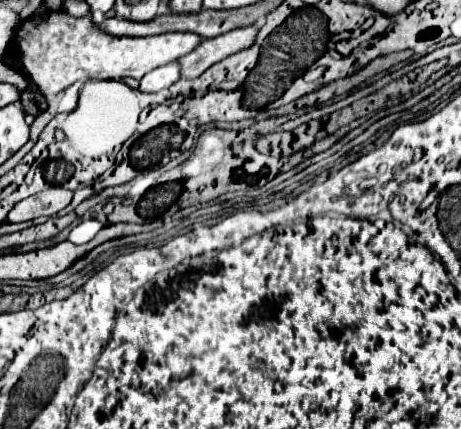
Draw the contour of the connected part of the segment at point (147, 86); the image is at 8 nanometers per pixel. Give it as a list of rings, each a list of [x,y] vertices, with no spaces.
[[[167,63],[167,65],[161,65],[153,71],[149,71],[143,79],[141,79],[141,91],[145,93],[155,93],[155,91],[161,91],[161,89],[167,89],[171,87],[175,81],[179,81],[181,73],[179,73],[179,63]]]

